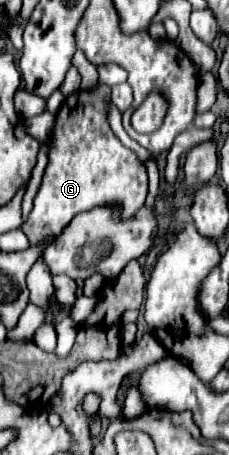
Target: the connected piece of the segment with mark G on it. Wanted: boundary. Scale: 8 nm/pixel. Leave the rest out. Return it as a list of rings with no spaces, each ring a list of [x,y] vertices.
[[[98,83],[90,91],[74,91],[58,109],[52,135],[44,143],[48,147],[48,165],[42,185],[34,197],[34,207],[22,225],[30,245],[36,245],[50,233],[60,235],[72,217],[94,207],[120,205],[122,217],[132,217],[144,207],[148,195],[146,165],[112,133],[108,125],[108,103],[110,87]]]

